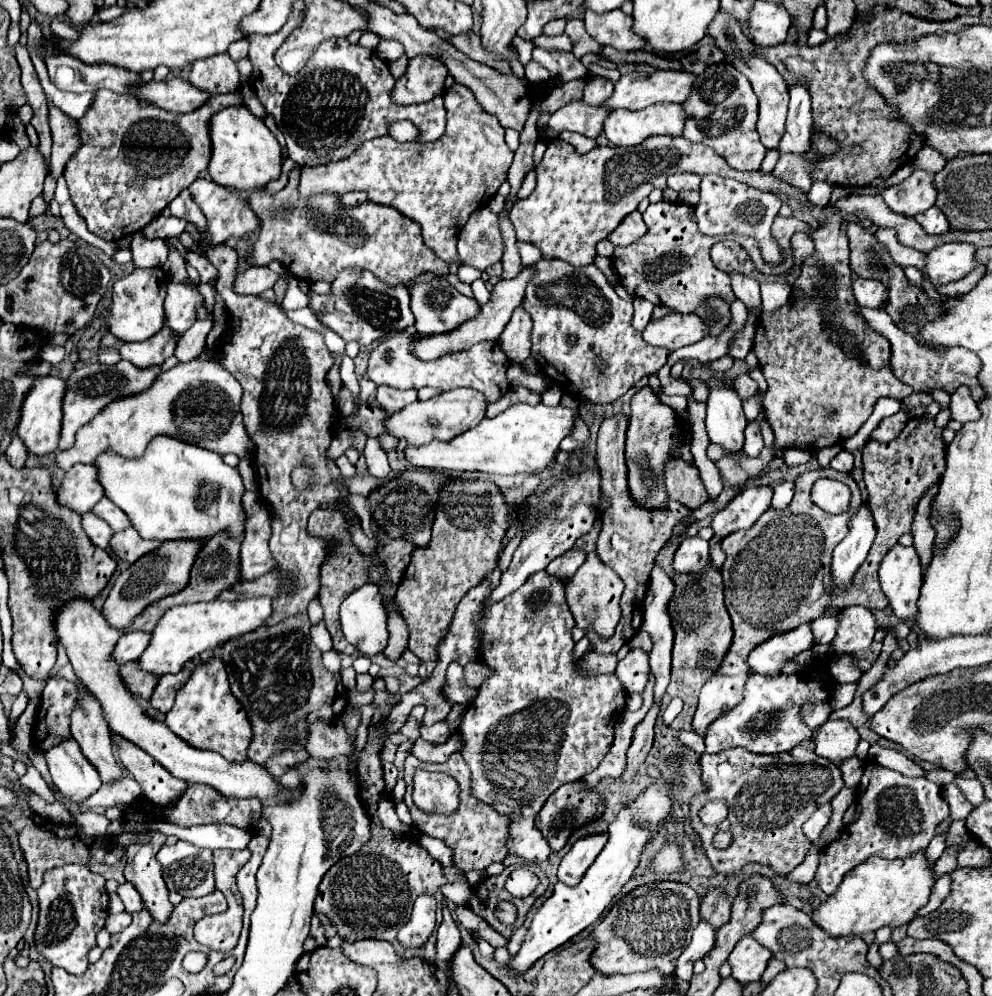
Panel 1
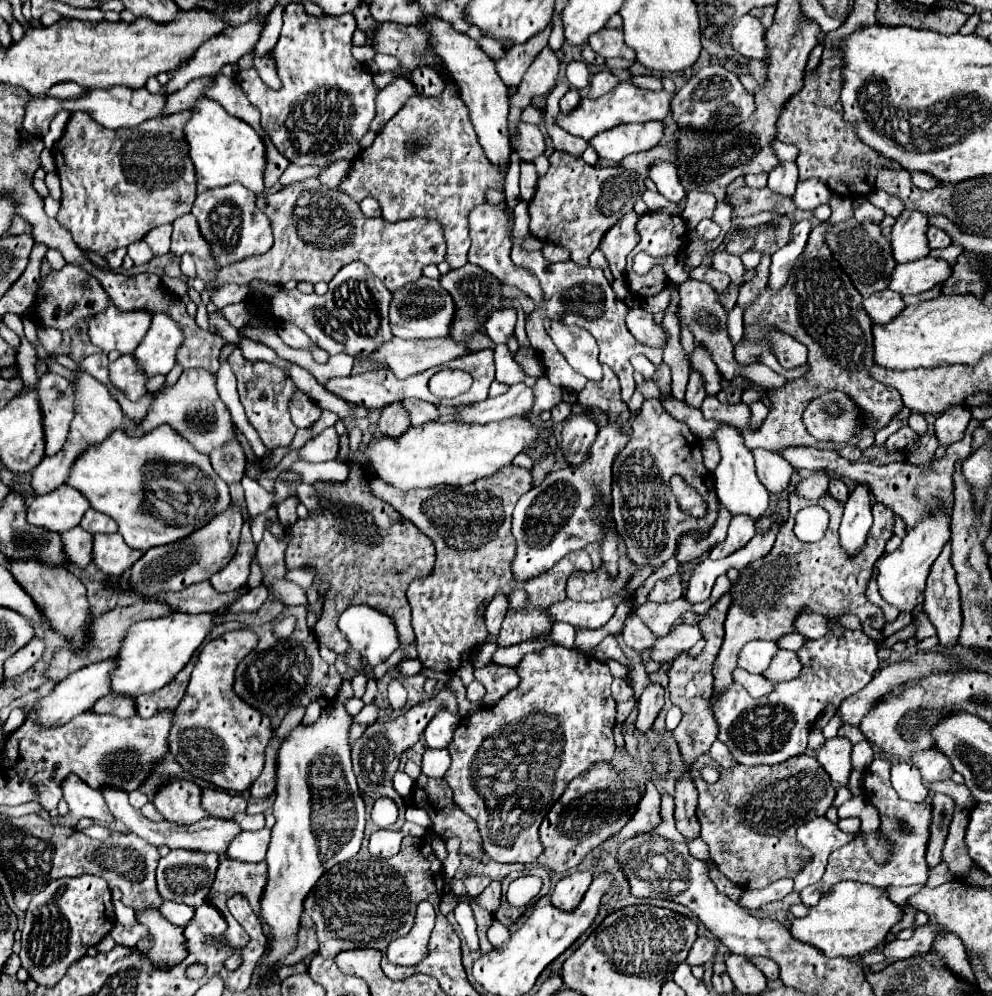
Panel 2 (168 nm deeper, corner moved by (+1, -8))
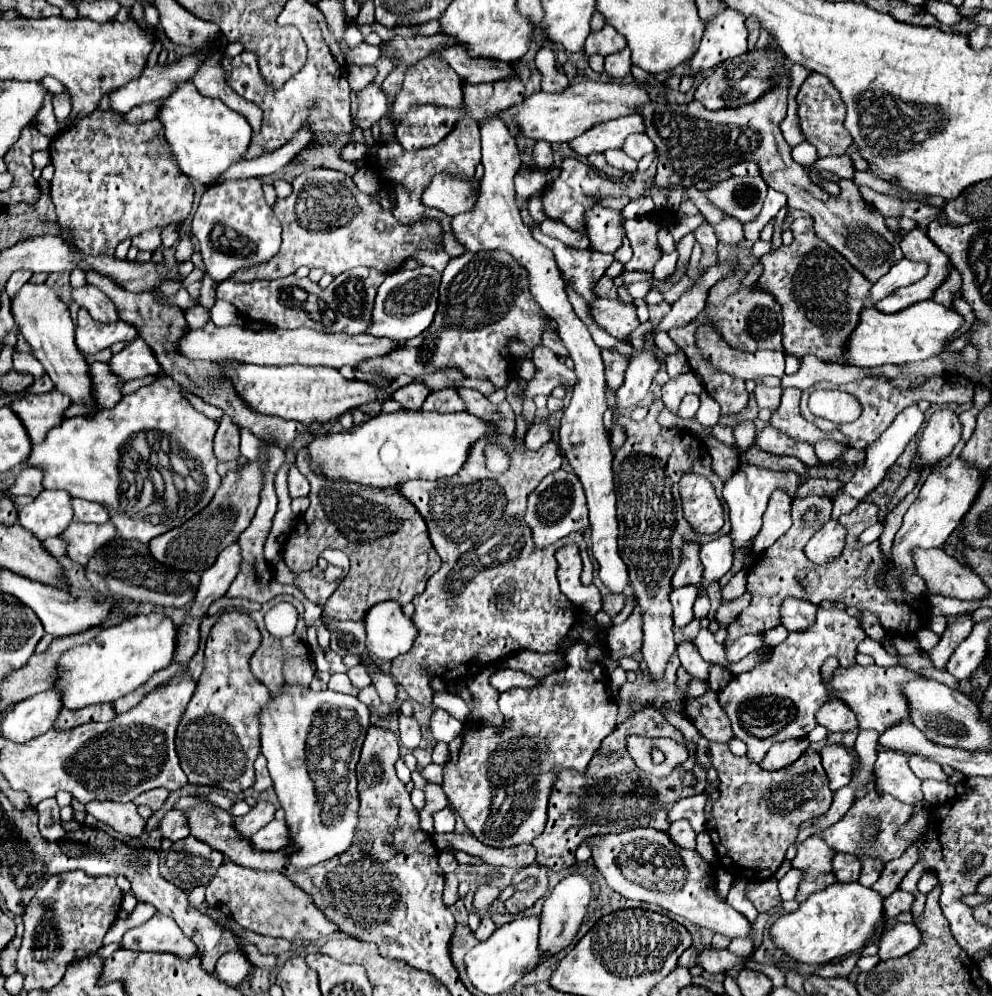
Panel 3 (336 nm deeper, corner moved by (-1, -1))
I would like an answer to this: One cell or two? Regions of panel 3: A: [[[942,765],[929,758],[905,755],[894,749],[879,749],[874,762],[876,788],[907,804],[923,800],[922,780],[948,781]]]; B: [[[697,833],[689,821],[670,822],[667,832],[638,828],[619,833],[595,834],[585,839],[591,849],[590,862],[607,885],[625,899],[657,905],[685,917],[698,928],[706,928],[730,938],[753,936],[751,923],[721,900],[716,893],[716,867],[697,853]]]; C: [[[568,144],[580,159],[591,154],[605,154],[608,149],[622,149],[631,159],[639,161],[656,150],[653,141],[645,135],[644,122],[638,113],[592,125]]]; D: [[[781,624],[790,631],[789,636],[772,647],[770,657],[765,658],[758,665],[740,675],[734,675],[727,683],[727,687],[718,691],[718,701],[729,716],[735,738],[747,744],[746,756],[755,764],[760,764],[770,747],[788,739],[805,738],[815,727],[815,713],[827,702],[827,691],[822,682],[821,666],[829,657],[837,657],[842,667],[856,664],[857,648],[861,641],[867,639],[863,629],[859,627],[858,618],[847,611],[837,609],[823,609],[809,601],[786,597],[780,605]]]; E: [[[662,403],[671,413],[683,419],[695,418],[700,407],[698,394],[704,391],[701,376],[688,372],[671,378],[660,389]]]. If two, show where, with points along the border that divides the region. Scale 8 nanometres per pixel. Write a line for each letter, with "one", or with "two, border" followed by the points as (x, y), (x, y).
A: two, border (908, 755), (907, 763), (910, 770), (922, 779)
B: two, border (667, 832), (668, 837), (678, 847), (694, 850)
C: two, border (644, 132), (629, 134), (624, 139), (621, 148)
D: two, border (817, 607), (811, 624), (804, 629), (795, 629), (790, 632)
E: two, border (697, 394), (686, 394), (679, 401), (676, 413)

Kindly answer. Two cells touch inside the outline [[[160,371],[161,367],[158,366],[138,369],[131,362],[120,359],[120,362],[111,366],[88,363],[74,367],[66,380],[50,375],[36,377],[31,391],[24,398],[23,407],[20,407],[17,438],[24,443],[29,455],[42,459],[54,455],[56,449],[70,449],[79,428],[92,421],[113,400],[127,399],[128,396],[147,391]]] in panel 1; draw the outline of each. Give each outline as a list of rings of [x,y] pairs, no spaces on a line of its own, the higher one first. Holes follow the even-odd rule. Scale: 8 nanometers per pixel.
[[[120,359],[117,364],[108,366],[104,364],[84,364],[70,372],[66,378],[66,390],[63,399],[63,422],[61,423],[58,449],[67,450],[73,446],[75,434],[79,428],[92,421],[94,416],[99,415],[103,408],[113,400],[127,399],[128,396],[139,395],[147,391],[155,383],[156,376],[160,375],[161,367],[148,367],[146,369],[135,368],[131,362]]]
[[[50,375],[36,377],[35,383],[32,383],[23,407],[20,407],[19,424],[16,426],[17,438],[24,443],[29,455],[44,459],[47,455],[54,455],[58,449],[66,387],[65,379]]]

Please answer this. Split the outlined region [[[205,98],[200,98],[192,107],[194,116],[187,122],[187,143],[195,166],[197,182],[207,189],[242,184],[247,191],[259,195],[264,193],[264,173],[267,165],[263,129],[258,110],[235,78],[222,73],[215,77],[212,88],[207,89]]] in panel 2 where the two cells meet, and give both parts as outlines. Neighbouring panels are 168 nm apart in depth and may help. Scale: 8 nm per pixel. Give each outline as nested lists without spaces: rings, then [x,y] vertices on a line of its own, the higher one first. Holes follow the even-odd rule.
[[[219,73],[215,77],[212,88],[207,89],[206,95],[221,104],[229,115],[241,118],[251,125],[258,134],[263,135],[260,124],[260,110],[251,104],[235,78]]]
[[[206,96],[200,98],[192,107],[194,116],[187,122],[187,143],[190,143],[190,155],[195,166],[197,182],[207,189],[242,184],[247,191],[259,195],[264,193],[264,173],[267,165],[264,138],[251,125],[229,115],[221,104]]]

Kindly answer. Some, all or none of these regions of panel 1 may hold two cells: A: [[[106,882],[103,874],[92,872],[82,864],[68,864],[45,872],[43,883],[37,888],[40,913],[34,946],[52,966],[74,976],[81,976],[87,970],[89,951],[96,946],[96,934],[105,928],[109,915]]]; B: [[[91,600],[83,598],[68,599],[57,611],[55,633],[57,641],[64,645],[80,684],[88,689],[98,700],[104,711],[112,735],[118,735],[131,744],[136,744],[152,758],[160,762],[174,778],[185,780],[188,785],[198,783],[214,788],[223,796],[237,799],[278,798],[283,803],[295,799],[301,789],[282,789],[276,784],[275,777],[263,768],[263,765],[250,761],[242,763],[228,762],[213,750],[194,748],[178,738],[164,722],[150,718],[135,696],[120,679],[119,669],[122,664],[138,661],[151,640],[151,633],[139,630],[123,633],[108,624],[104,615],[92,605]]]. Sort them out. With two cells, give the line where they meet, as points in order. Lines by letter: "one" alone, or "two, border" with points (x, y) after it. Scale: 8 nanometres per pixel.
A: one
B: two, border (122, 632), (115, 641), (115, 646), (110, 655), (120, 665)

